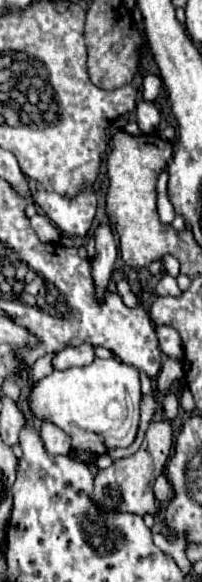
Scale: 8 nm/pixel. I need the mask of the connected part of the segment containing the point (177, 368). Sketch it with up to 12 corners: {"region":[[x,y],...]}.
{"region":[[166,357],[156,379],[160,393],[170,391],[174,379],[184,377],[182,363]]}

